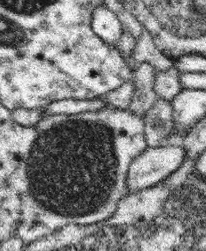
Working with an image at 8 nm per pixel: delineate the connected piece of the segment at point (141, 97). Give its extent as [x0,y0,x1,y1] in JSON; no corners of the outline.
[129,62,159,116]

